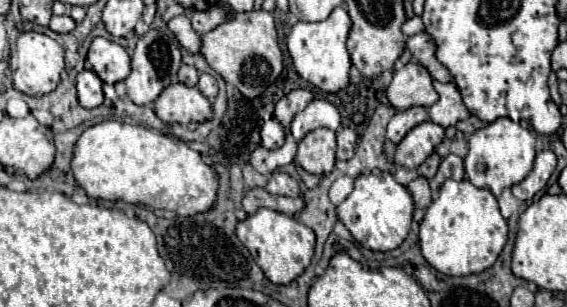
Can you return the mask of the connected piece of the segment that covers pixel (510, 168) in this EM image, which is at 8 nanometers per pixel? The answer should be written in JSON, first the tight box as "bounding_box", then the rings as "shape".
{"bounding_box":[464,118,536,196],"shape":[[[498,118],[492,124],[476,130],[468,142],[470,152],[464,158],[466,176],[476,188],[486,188],[494,196],[500,196],[504,188],[512,188],[514,184],[522,182],[534,166],[536,136],[532,130],[522,128],[510,118]]]}

